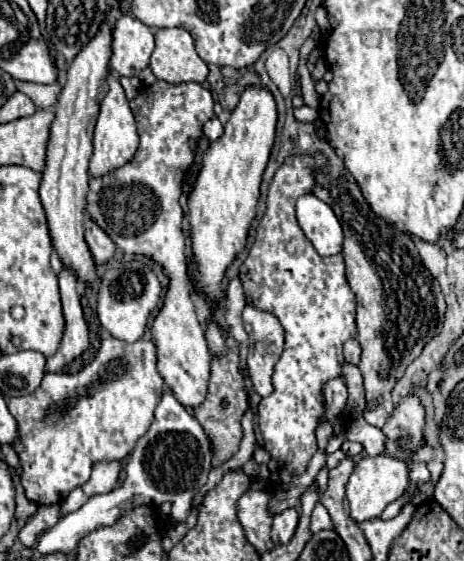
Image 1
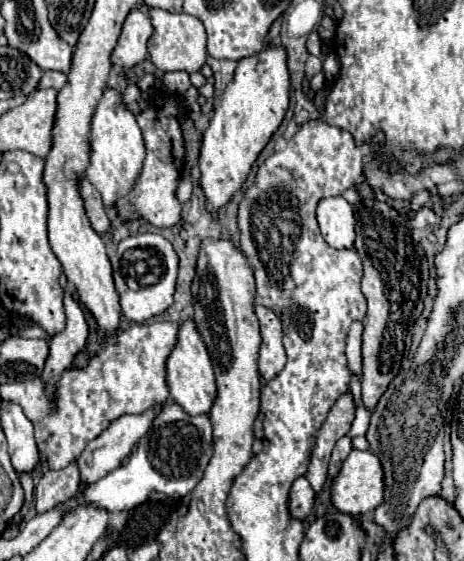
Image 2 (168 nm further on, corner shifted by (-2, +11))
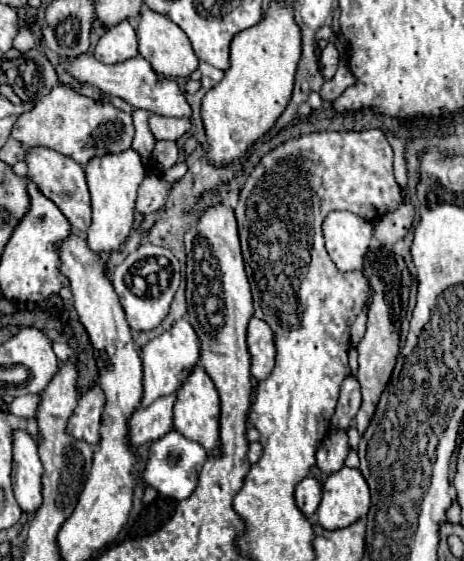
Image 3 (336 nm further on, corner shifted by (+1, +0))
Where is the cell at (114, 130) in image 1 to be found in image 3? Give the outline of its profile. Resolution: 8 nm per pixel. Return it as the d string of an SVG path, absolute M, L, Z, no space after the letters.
M128 149L118 155L104 155L92 159L86 165L86 181L92 197L92 223L86 231L86 243L94 253L112 253L130 237L134 225L136 195L144 173L144 163L134 149Z

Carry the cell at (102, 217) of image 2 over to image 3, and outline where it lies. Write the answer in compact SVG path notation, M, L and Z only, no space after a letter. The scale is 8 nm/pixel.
M32 147L26 153L24 161L28 167L28 177L36 183L40 193L56 203L56 207L70 219L74 231L86 233L86 229L90 227L90 219L92 219L90 217L92 207L90 207L90 193L88 193L88 185L86 185L86 177L84 177L84 167L80 163L72 161L70 157L66 157L54 149L48 149L48 147Z

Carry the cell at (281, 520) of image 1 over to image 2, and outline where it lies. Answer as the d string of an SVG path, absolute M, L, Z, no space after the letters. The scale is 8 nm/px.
M301 476L293 482L293 488L289 492L289 512L293 518L305 520L311 508L313 508L313 490L305 480L305 476Z

